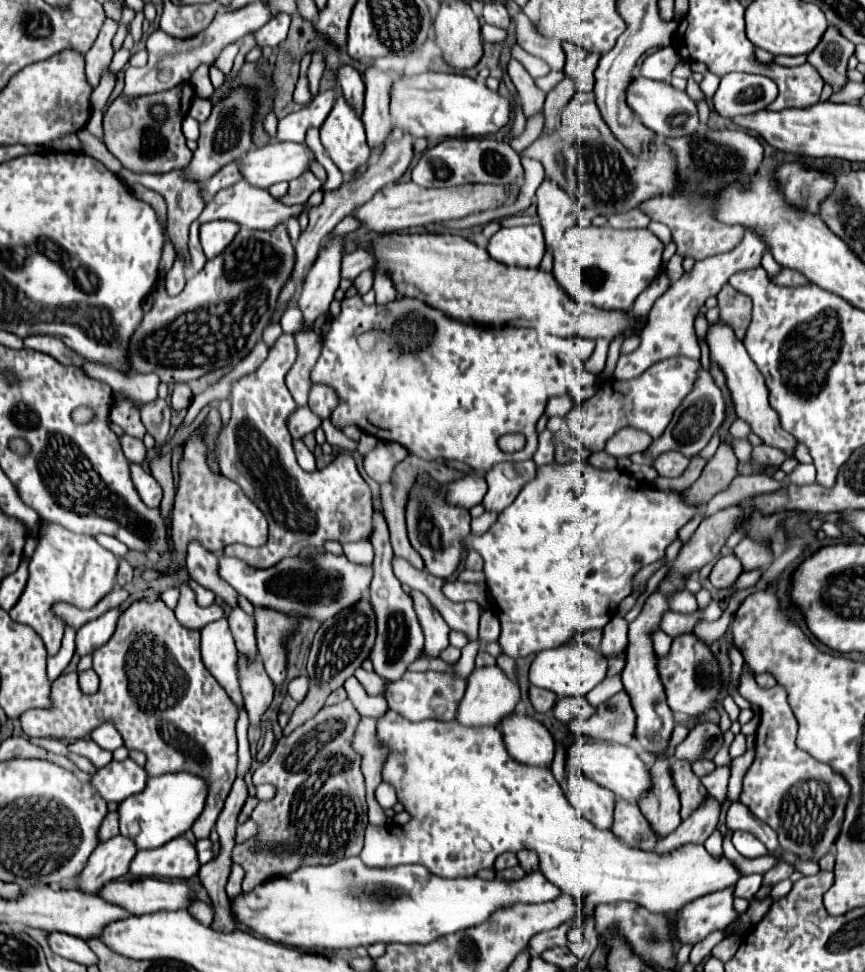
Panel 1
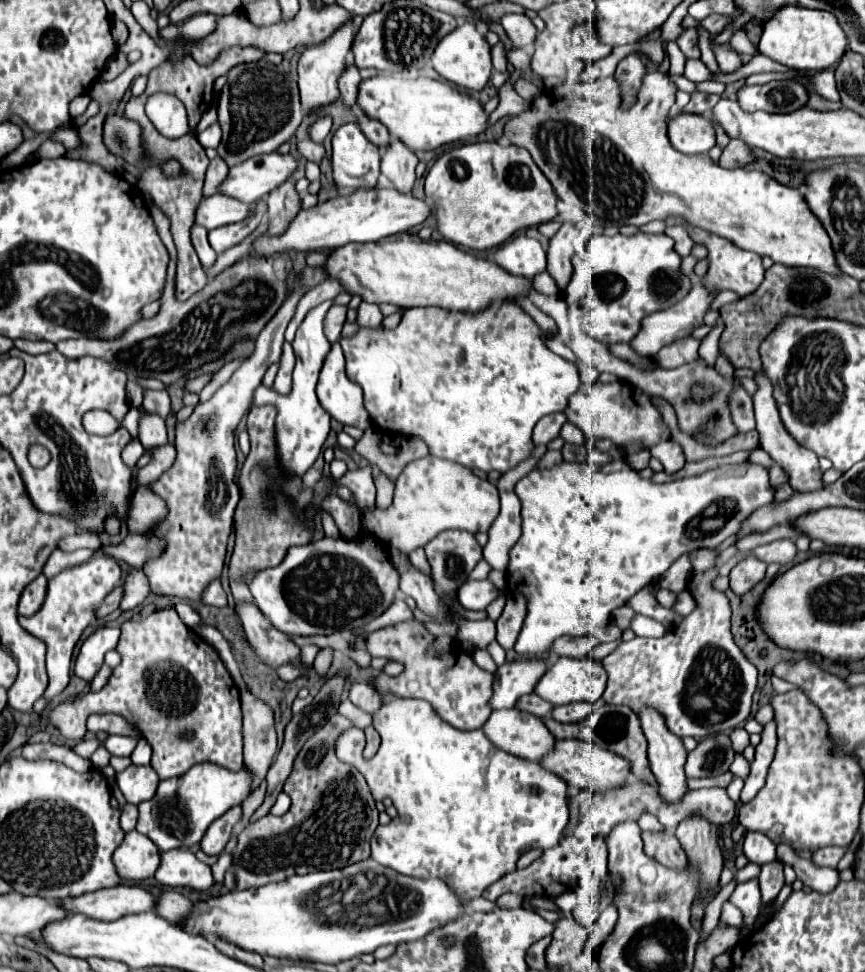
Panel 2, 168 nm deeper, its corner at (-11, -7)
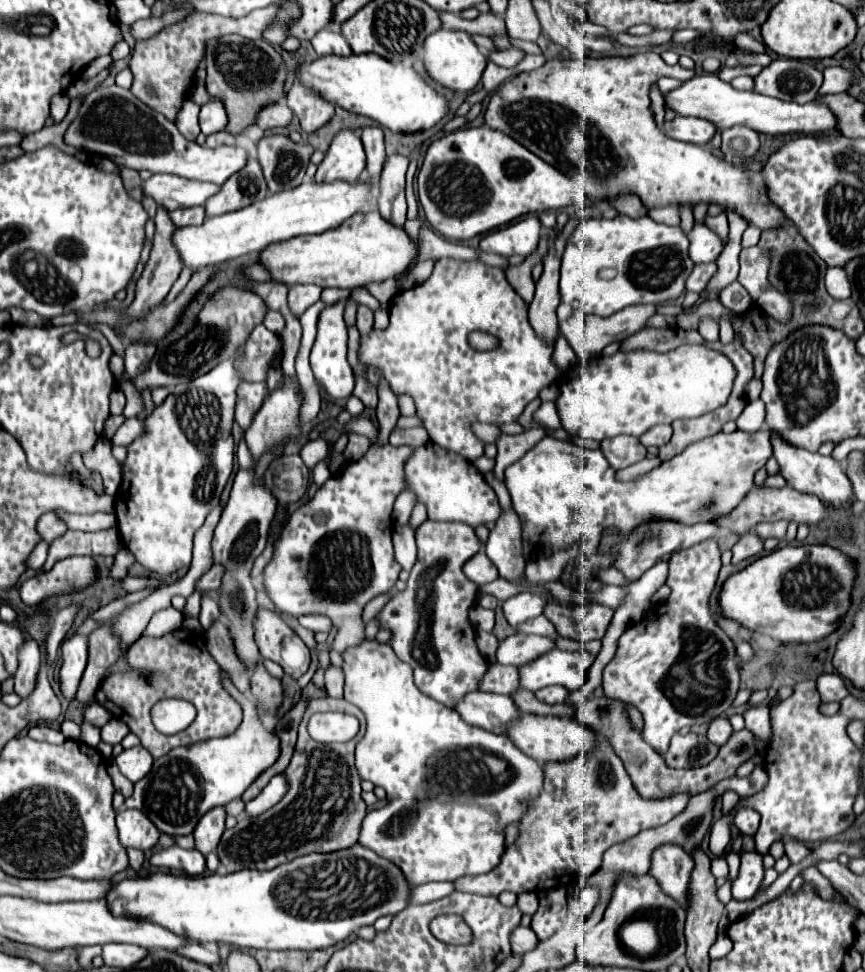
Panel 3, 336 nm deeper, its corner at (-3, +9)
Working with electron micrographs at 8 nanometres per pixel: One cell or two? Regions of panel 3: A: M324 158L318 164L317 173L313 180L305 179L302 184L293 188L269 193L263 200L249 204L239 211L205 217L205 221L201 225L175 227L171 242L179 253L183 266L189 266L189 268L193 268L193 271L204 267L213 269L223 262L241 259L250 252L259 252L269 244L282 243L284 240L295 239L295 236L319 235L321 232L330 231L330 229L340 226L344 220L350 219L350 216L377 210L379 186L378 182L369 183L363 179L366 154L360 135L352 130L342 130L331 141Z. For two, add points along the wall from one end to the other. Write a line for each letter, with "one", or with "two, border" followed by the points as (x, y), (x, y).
A: two, border (362, 178), (353, 181), (335, 180), (329, 183), (313, 181)

